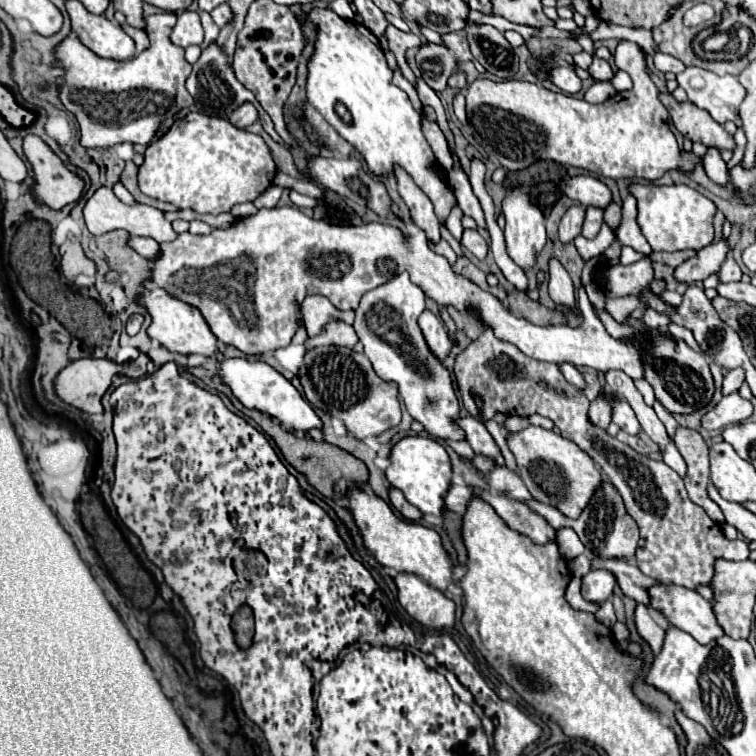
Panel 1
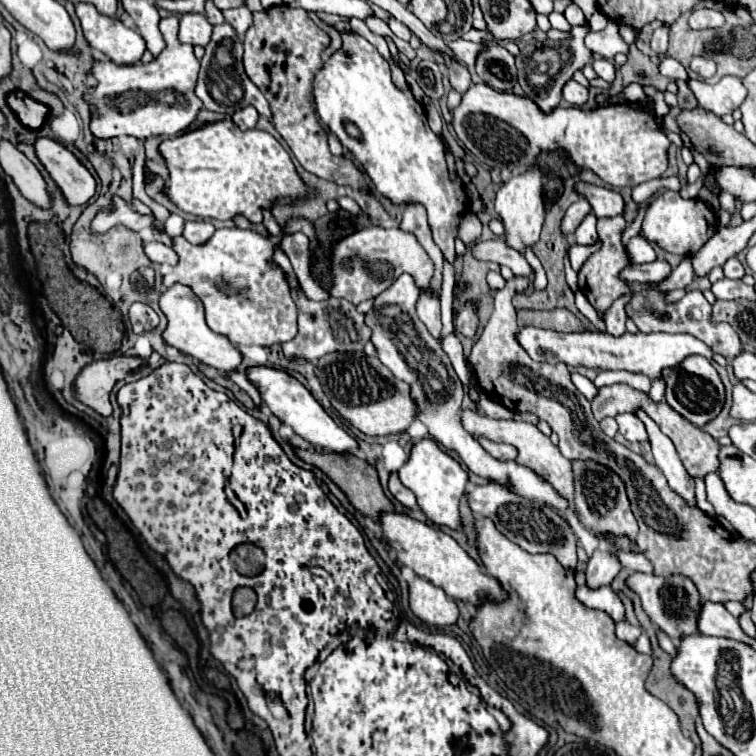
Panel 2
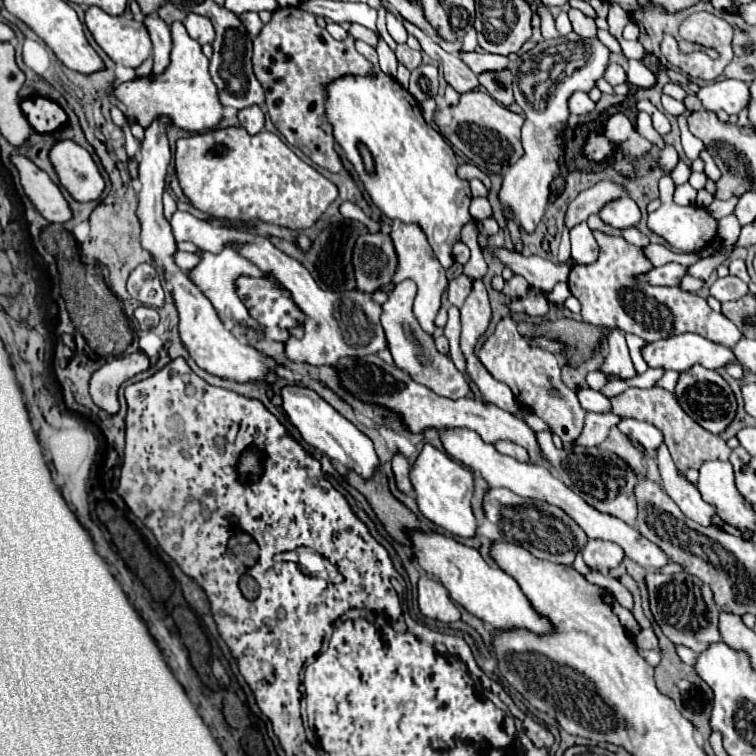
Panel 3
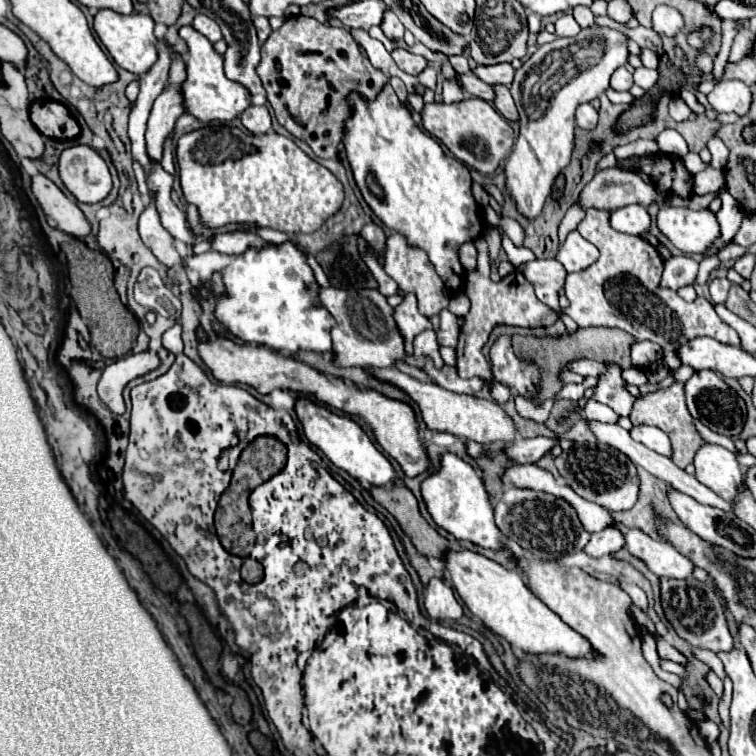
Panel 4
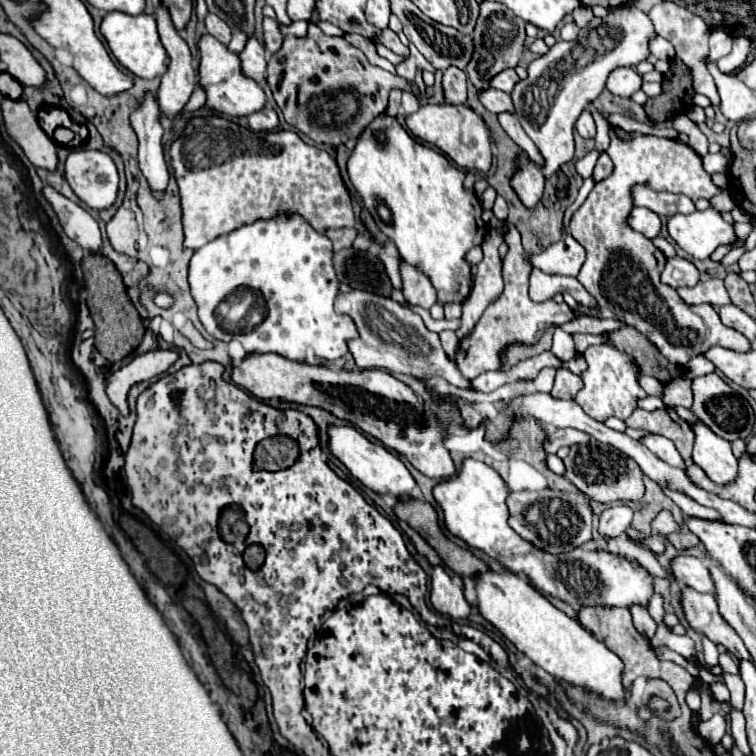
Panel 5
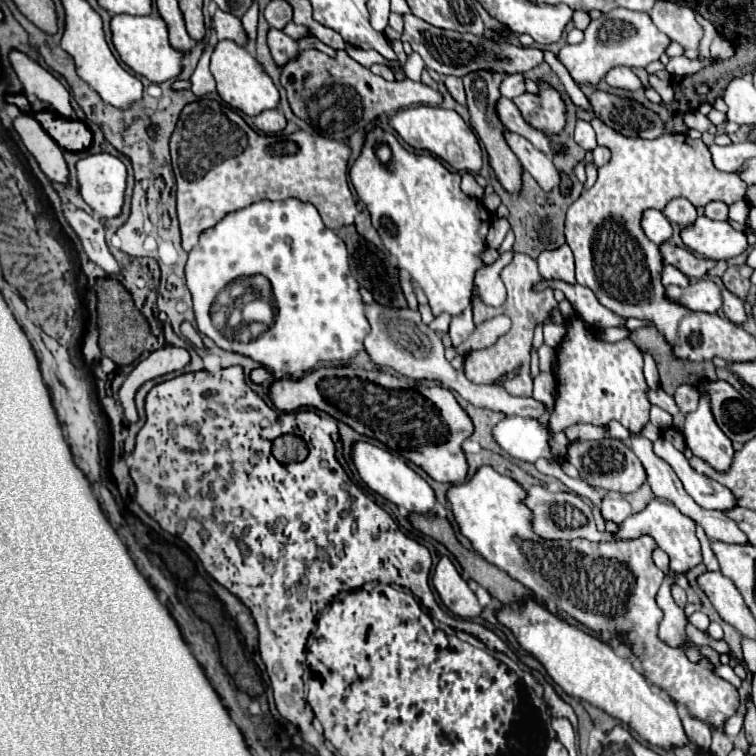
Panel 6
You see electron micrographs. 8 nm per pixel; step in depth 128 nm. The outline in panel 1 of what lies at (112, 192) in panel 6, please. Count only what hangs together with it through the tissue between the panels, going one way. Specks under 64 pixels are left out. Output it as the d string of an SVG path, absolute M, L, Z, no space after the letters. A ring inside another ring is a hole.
M28 134L24 138L24 152L36 174L32 194L40 204L60 210L66 204L76 204L80 200L86 182L70 172L64 160L56 156L40 136Z

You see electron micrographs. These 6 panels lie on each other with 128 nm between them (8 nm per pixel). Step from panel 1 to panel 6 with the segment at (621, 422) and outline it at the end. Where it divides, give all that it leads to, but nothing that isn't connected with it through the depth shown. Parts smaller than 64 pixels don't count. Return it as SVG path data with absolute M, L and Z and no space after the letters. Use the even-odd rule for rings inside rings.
M658 438L654 442L654 452L656 456L660 456L664 462L668 462L672 466L672 470L676 472L676 476L680 478L684 490L694 498L694 502L706 510L732 510L738 506L736 496L732 494L732 490L728 490L726 486L718 484L716 480L698 474L686 460L686 456L676 450L668 440Z

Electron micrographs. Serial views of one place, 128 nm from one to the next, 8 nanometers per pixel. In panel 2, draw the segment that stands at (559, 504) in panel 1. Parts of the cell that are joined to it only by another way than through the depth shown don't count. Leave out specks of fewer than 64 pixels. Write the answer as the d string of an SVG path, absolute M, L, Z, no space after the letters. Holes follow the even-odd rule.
M462 410L460 420L462 420L462 426L474 436L484 436L494 442L506 442L506 444L516 446L518 448L518 458L516 458L518 464L532 468L536 474L544 476L544 480L548 480L556 488L556 492L560 492L562 496L568 496L568 500L574 500L570 460L560 456L560 450L536 426L526 424L526 422L516 422L516 420L494 420L494 418L488 418L480 410Z

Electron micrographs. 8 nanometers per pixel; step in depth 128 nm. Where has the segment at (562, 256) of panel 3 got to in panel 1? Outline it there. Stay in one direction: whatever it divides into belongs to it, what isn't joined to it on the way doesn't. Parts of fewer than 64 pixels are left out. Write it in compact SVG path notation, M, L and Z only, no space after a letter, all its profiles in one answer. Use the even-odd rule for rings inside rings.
M284 206L284 208L262 208L258 214L248 216L238 220L232 228L214 228L212 234L208 236L192 236L190 232L178 234L176 240L172 242L162 242L160 244L162 254L160 260L150 262L152 264L152 280L168 290L172 296L200 308L204 320L208 322L212 334L222 342L236 346L248 356L258 356L262 352L274 352L278 348L284 348L290 344L292 336L298 330L296 322L296 308L308 294L322 294L330 296L332 304L338 310L350 310L358 308L360 298L374 290L376 286L388 282L400 272L410 272L410 280L424 290L428 298L432 298L440 306L456 306L458 310L466 306L474 306L480 312L480 318L494 328L496 336L500 340L512 342L518 346L526 356L542 362L570 362L574 366L588 366L594 368L602 374L608 370L622 370L630 378L644 378L644 354L650 342L656 336L670 336L664 328L658 330L644 330L638 338L628 338L628 340L618 340L612 338L600 318L592 312L592 305L588 299L584 287L581 285L577 291L578 307L583 311L582 326L570 328L570 326L536 326L530 324L524 318L516 318L502 302L498 302L492 294L480 290L476 284L466 280L464 276L458 276L448 260L428 248L428 240L420 228L416 228L412 234L404 234L402 230L388 226L388 224L362 224L362 226L332 226L324 224L324 220L314 220L306 214L302 214L294 206Z

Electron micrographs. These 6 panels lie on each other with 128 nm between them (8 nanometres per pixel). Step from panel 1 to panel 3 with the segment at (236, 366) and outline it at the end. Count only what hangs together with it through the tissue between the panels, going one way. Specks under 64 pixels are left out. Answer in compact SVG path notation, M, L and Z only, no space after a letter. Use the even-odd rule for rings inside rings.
M286 386L282 388L282 400L282 408L286 410L290 422L298 428L298 432L310 446L324 452L330 460L336 460L344 468L360 474L362 478L372 478L376 470L380 470L380 460L374 452L372 440L340 412L336 412L326 400L322 400L314 390L306 386Z

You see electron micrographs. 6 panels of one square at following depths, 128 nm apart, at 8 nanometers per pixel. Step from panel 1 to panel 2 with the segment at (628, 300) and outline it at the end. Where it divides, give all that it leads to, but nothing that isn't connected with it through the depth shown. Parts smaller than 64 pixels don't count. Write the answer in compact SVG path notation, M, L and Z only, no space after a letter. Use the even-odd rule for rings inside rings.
M686 256L678 268L674 268L672 276L660 284L654 284L660 290L674 290L674 288L686 288L692 280L696 280L696 272L692 268L692 260ZM616 300L616 304L612 304L612 308L608 310L608 316L604 318L606 332L612 336L622 336L626 332L626 312L624 312L626 302L628 300Z

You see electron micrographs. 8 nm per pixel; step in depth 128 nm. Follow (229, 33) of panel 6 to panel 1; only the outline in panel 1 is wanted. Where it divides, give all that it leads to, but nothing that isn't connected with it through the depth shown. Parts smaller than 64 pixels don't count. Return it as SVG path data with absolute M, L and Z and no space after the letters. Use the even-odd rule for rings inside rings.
M192 10L180 12L170 40L182 48L186 48L190 44L202 44L204 42L204 28L202 28L198 12L192 12Z

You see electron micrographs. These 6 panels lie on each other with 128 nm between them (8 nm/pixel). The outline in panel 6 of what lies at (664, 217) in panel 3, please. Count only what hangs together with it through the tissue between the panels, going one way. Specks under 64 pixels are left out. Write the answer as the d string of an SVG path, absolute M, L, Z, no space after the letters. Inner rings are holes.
M698 216L692 228L684 228L682 240L690 250L712 260L730 260L748 248L742 232L734 230L728 222L714 222L706 216Z

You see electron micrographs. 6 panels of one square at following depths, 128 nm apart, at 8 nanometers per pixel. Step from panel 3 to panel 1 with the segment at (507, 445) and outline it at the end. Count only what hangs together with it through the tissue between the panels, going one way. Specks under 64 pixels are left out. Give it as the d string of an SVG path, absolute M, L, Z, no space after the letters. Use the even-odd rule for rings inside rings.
M472 416L468 418L460 418L460 428L464 428L466 432L466 440L468 444L472 446L472 450L478 454L478 456L484 456L484 458L490 458L496 466L504 466L504 456L500 452L500 448L496 446L494 438L488 434L488 430L484 428L484 424Z

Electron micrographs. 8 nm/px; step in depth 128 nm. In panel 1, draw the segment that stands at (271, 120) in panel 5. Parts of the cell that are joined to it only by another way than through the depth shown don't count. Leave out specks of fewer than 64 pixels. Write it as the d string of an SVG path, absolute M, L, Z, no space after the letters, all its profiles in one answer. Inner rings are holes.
M242 104L240 108L236 108L230 116L230 122L236 128L246 128L250 124L254 124L258 120L258 110L252 104Z

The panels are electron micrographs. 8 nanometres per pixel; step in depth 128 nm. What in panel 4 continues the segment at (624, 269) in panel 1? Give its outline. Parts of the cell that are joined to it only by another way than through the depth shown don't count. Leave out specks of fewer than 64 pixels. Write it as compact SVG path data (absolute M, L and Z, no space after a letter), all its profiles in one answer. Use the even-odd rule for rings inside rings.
M726 188L720 190L720 200L722 200L722 208L716 214L718 222L720 222L720 230L722 236L720 240L716 240L716 244L712 246L712 254L718 252L718 248L722 248L724 244L728 244L732 240L732 236L738 232L740 222L744 218L744 210L740 208L740 204L736 204L736 200L726 192ZM670 256L664 262L664 274L662 274L662 286L678 290L682 286L694 284L698 274L698 262L690 256Z

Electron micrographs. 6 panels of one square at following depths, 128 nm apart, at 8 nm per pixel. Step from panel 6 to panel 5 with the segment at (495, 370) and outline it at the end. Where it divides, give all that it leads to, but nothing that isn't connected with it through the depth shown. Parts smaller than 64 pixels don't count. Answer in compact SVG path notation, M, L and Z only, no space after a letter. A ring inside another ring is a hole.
M508 224L508 232L506 232L506 244L510 246L506 258L504 258L504 292L502 296L490 304L482 318L478 320L472 336L466 336L460 342L458 354L456 354L456 364L462 372L464 378L474 380L476 376L488 370L500 370L502 366L502 354L508 346L512 344L536 344L542 336L542 332L546 328L550 328L552 324L564 324L568 320L574 320L576 314L568 308L566 303L558 304L554 300L546 300L546 302L532 302L528 298L529 276L532 272L532 264L520 244L520 234L516 232L516 228L512 228L512 224Z

